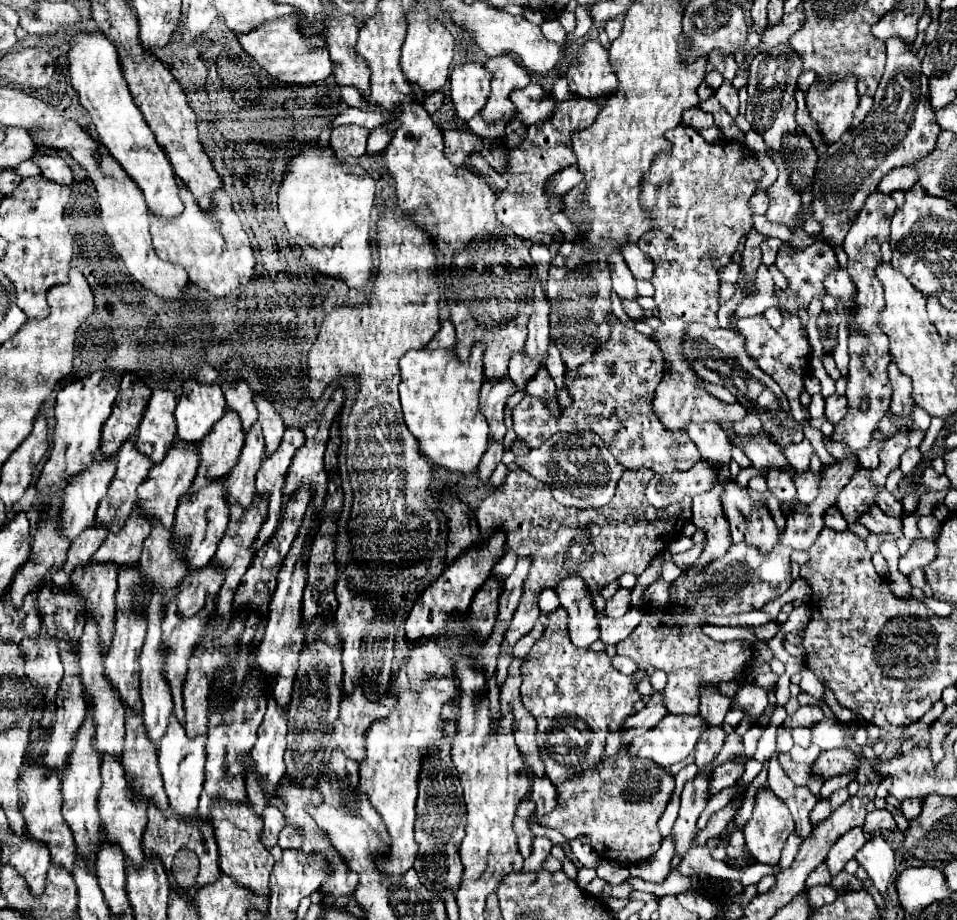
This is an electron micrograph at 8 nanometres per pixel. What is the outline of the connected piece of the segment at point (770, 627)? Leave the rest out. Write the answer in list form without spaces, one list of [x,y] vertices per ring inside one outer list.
[[[768,622],[768,624],[760,626],[760,628],[754,628],[754,638],[756,638],[758,644],[768,642],[774,634],[776,634],[776,622]]]

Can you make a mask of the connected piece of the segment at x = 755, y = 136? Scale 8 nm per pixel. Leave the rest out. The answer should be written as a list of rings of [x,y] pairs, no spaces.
[[[750,130],[750,132],[746,134],[744,144],[746,144],[752,152],[762,152],[762,154],[768,154],[768,156],[770,156],[770,150],[766,150],[766,142],[762,142],[762,136],[760,136],[758,132],[754,132],[754,130]]]

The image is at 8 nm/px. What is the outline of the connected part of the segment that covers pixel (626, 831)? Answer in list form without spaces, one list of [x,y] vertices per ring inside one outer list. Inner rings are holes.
[[[622,750],[616,758],[604,758],[592,770],[574,774],[570,780],[556,786],[558,798],[556,798],[554,810],[544,816],[532,814],[530,820],[540,826],[562,832],[568,840],[574,840],[576,836],[588,836],[594,850],[598,852],[598,856],[602,856],[604,860],[614,860],[614,862],[630,866],[630,864],[636,864],[640,860],[654,856],[656,850],[660,848],[660,832],[656,828],[656,822],[662,816],[666,804],[670,802],[672,792],[674,792],[674,776],[668,770],[654,766],[654,762],[642,762],[642,758],[630,758],[630,752]],[[626,794],[630,794],[632,800],[622,802],[622,798]]]

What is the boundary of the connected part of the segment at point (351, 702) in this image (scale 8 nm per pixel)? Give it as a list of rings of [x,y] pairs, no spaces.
[[[354,690],[350,696],[344,694],[340,700],[340,714],[334,722],[334,730],[330,734],[330,744],[326,748],[326,758],[334,748],[344,750],[344,754],[352,760],[364,758],[364,730],[372,720],[382,718],[396,704],[396,698],[384,698],[378,702],[370,702],[362,690]]]

